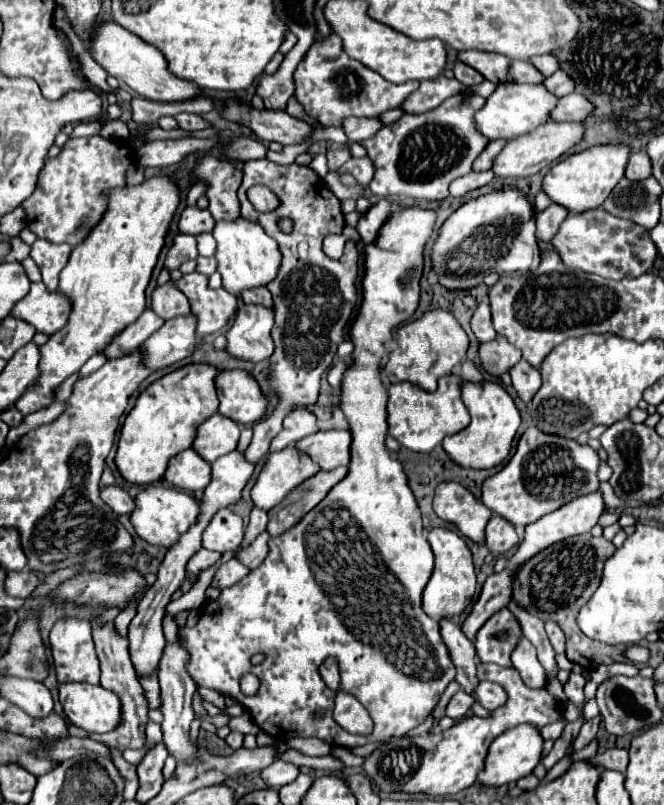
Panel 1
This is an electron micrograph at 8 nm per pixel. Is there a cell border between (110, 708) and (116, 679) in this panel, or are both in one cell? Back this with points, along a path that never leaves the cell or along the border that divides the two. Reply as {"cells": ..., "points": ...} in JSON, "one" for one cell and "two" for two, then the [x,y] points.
{"cells":"two","points":[[89,734],[91,732],[99,734],[109,733],[121,723],[120,699],[112,691],[99,686]]}

